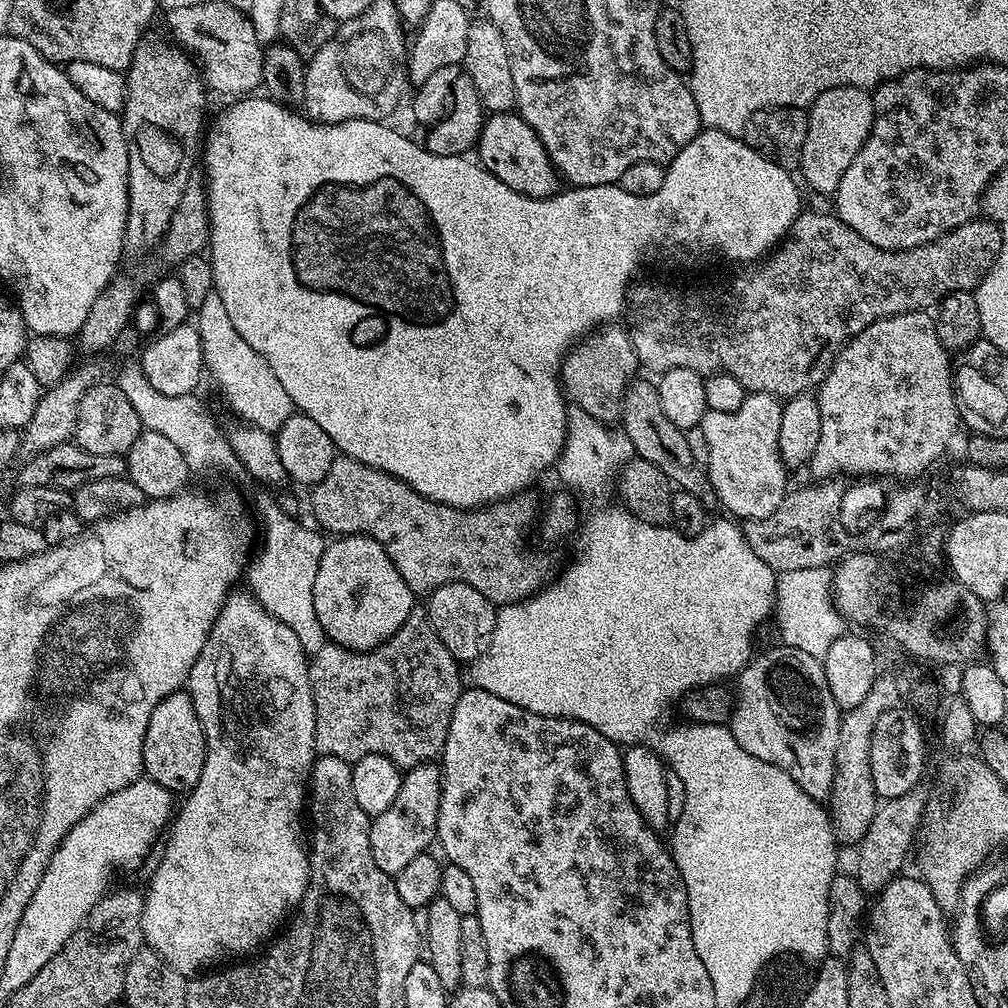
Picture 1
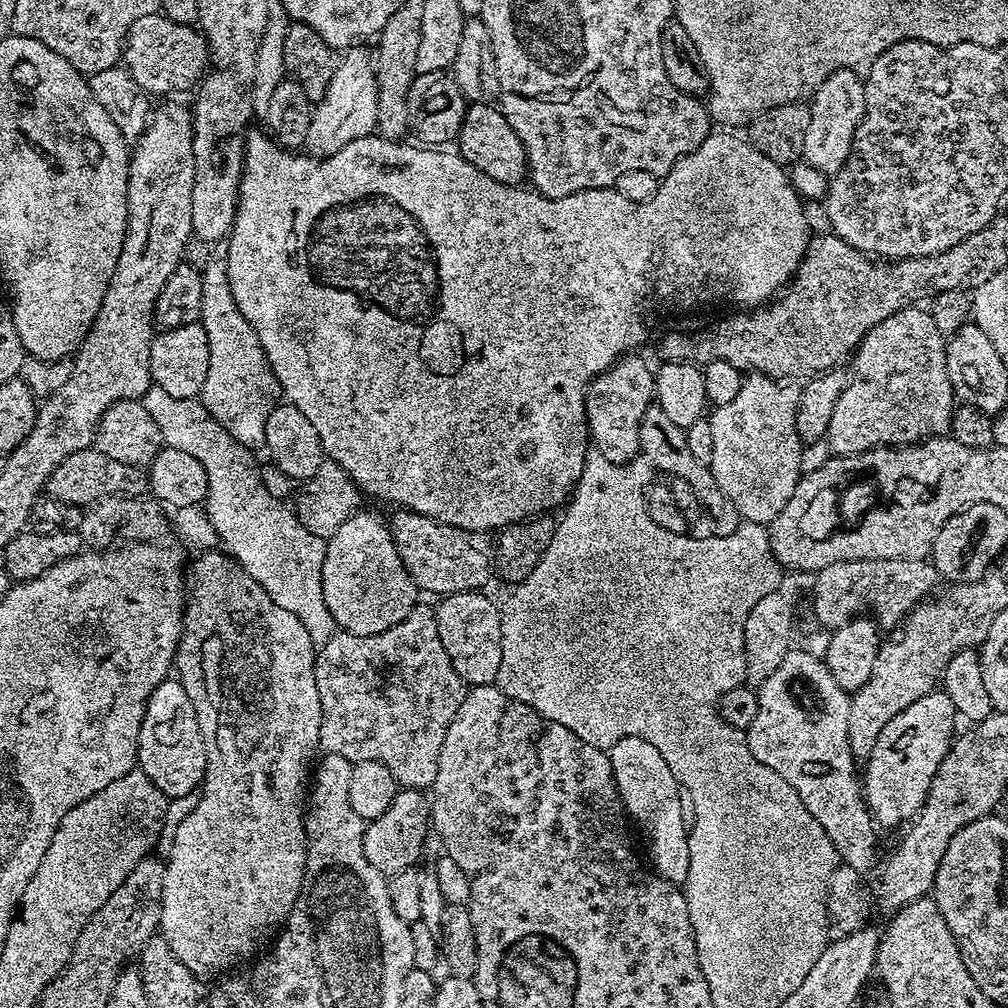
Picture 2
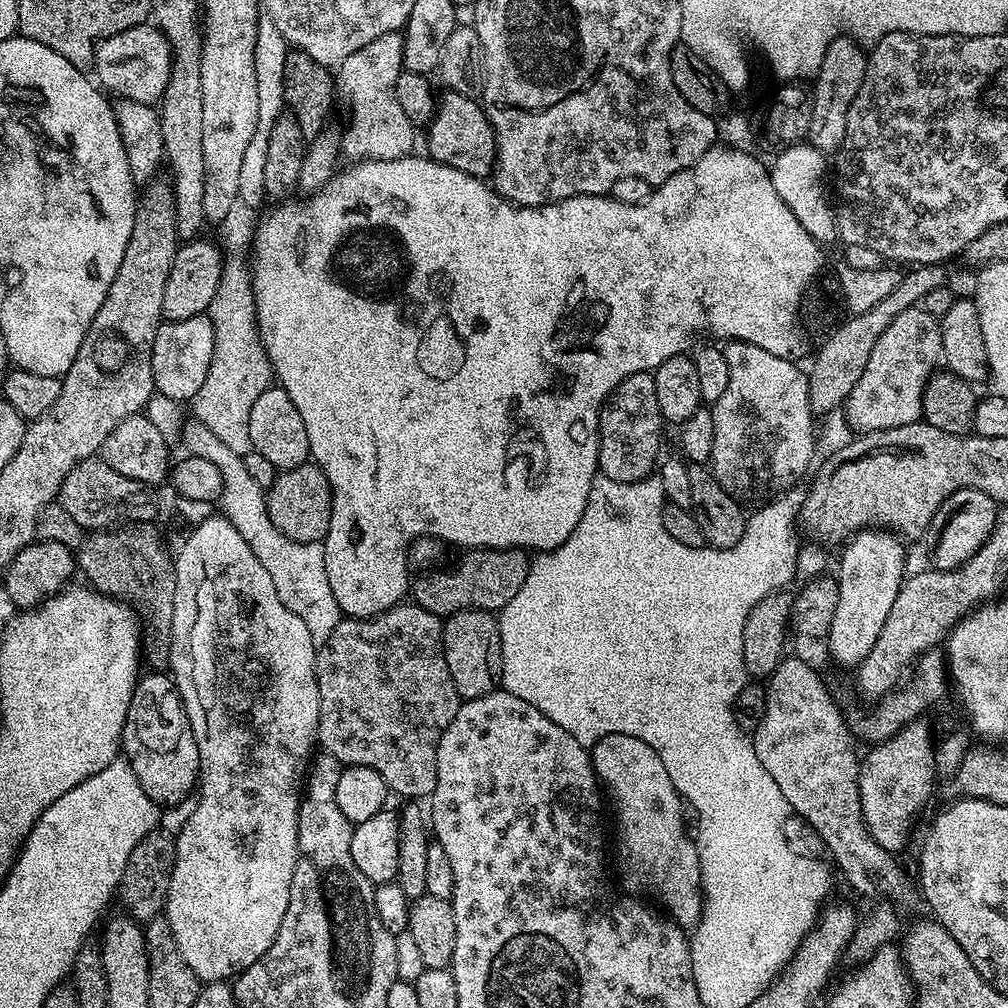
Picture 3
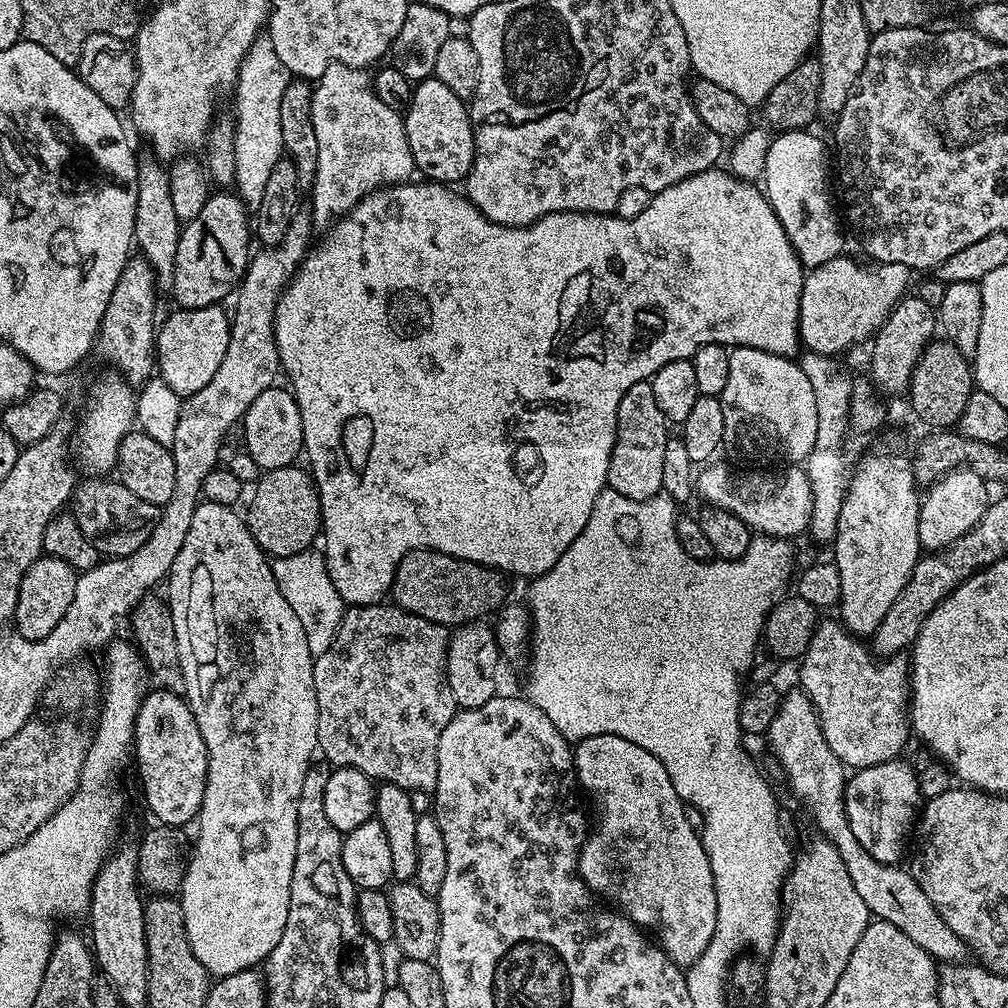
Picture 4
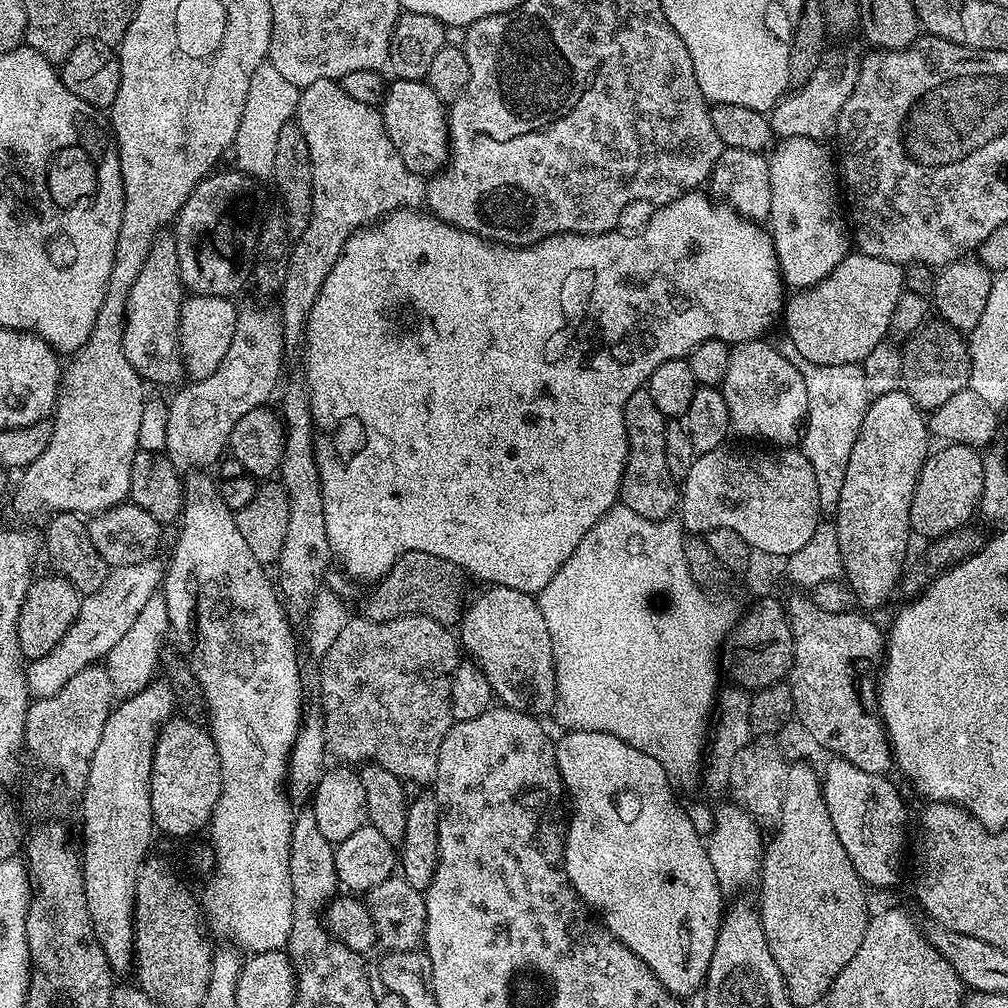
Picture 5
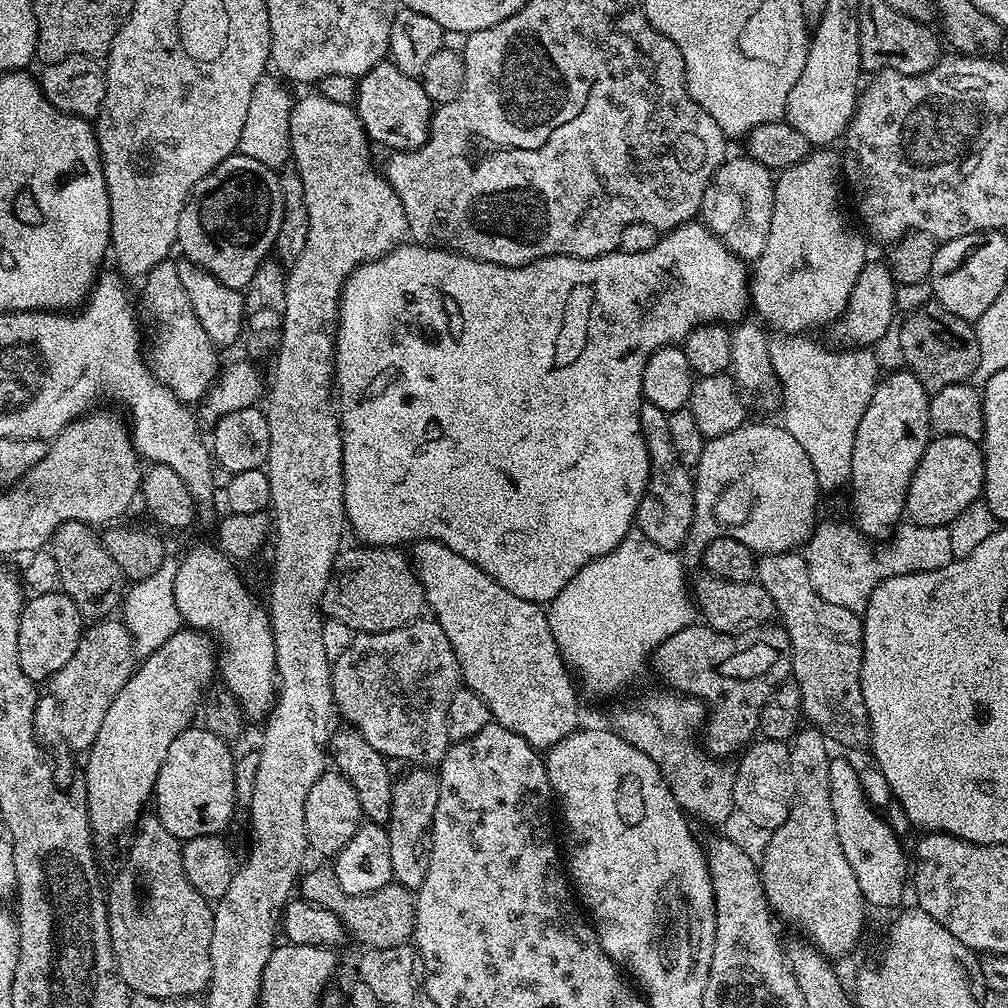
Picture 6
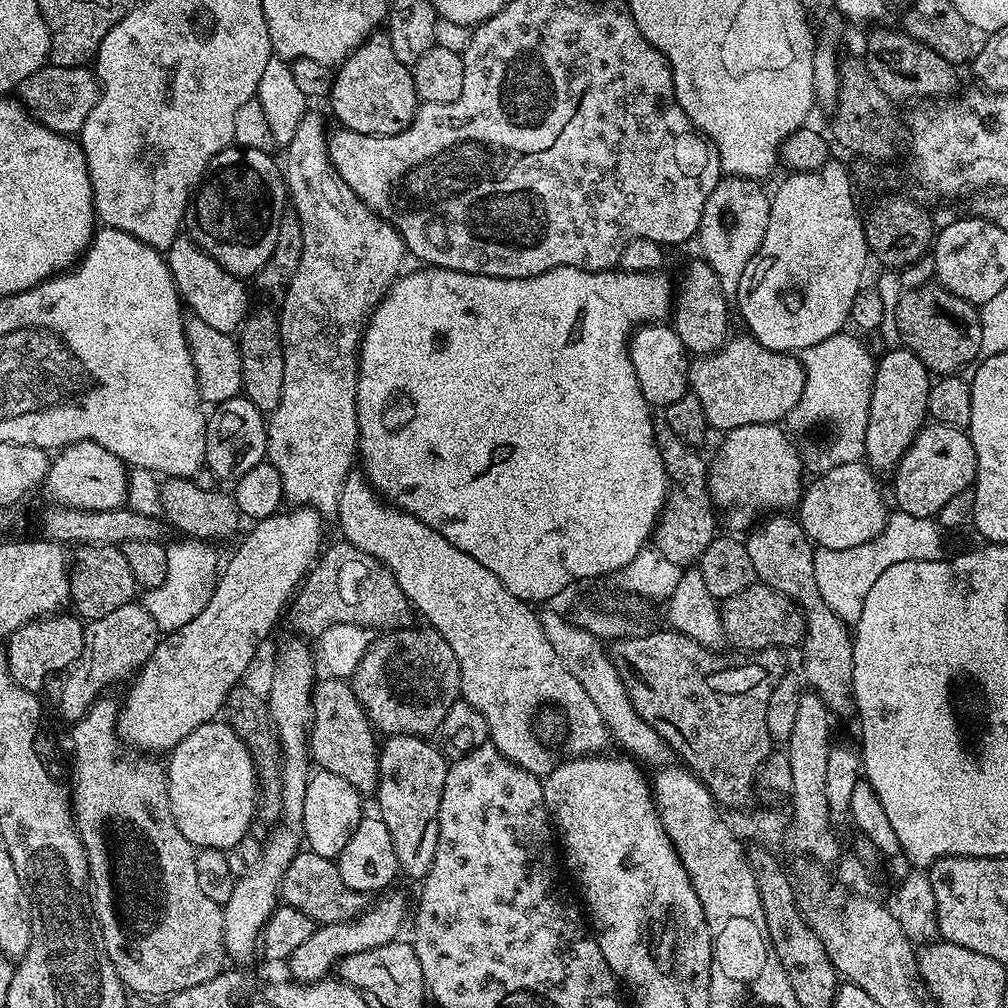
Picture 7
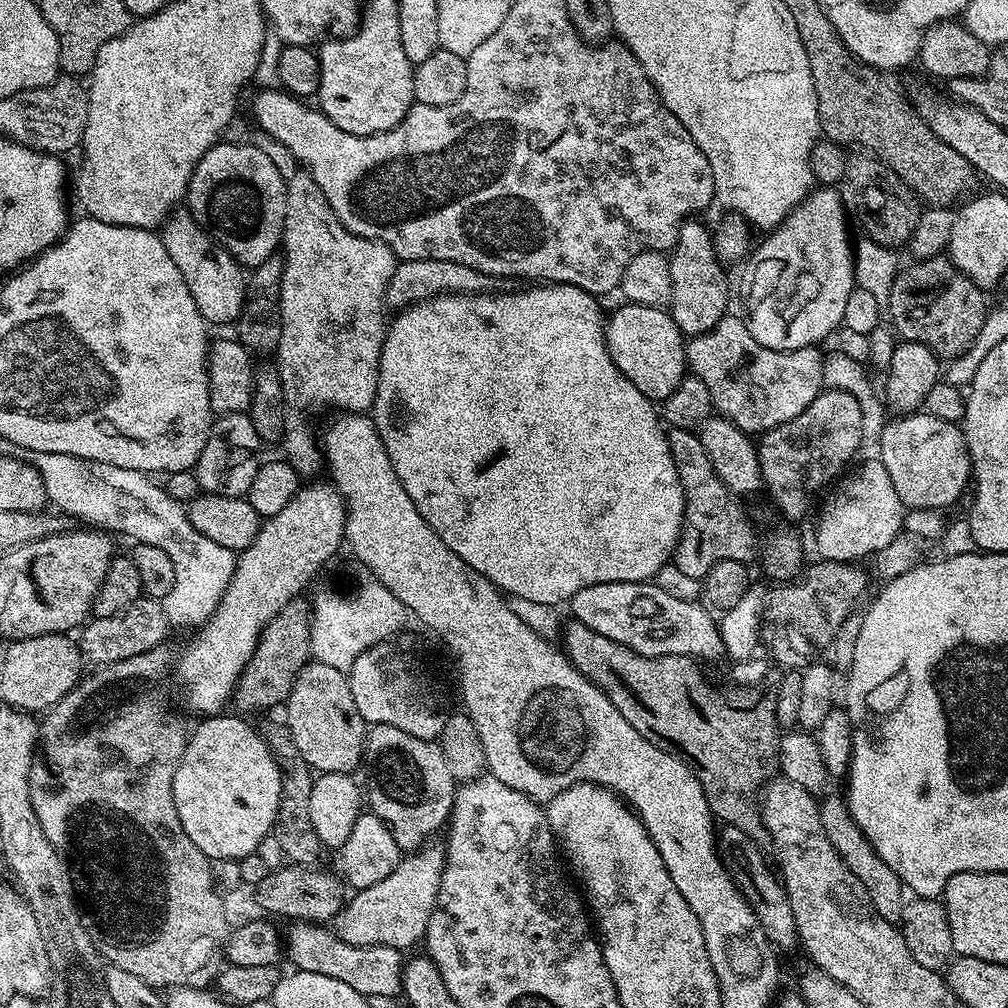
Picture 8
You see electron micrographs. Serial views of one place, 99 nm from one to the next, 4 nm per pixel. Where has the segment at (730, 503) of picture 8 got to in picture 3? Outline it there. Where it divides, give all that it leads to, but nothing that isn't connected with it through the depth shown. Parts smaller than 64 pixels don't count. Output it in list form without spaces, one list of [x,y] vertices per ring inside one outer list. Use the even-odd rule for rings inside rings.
[[[639,372],[626,378],[612,391],[600,411],[599,475],[614,478],[614,482],[638,482],[657,471],[660,453],[658,390],[652,372]]]

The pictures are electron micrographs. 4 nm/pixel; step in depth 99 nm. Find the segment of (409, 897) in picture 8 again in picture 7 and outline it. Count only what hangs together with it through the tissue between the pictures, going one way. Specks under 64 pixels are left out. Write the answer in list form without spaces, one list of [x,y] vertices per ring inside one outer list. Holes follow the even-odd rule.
[[[396,891],[381,895],[377,899],[381,899],[377,904],[375,901],[371,907],[353,919],[343,920],[337,924],[325,924],[313,930],[310,938],[306,938],[306,942],[302,942],[302,946],[298,946],[298,950],[294,950],[294,954],[288,956],[287,975],[293,981],[312,984],[315,980],[325,979],[331,973],[328,971],[331,968],[333,971],[346,954],[362,954],[362,950],[374,950],[374,946],[386,946],[390,941],[397,939],[401,935],[400,927],[403,926],[404,919],[407,916],[409,919],[410,900],[408,904],[407,898]]]

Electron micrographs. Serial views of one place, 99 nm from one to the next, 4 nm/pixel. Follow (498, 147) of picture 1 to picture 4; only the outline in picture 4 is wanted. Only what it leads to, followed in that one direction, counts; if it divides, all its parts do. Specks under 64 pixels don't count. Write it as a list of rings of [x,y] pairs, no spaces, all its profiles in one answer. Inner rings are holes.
[[[429,78],[421,80],[413,87],[412,97],[408,107],[403,109],[404,129],[406,130],[406,142],[410,142],[410,154],[416,163],[416,172],[429,181],[445,186],[455,185],[455,180],[463,181],[472,169],[474,162],[474,134],[472,133],[472,121],[470,108],[467,103],[450,86],[443,84],[441,80]]]

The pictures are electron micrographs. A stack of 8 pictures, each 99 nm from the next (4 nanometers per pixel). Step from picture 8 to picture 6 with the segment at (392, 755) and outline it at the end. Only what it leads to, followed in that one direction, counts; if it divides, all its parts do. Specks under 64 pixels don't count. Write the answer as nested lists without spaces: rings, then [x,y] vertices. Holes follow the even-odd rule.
[[[407,769],[405,776],[397,775],[392,785],[392,805],[386,825],[390,838],[390,870],[395,883],[403,888],[415,890],[426,882],[426,870],[430,870],[430,850],[432,849],[432,823],[434,810],[438,807],[440,777],[433,769]]]

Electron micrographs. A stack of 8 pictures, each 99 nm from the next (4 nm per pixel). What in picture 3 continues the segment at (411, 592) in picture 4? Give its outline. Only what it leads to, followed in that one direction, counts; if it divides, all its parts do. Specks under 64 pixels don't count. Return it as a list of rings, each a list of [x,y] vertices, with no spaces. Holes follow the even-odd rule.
[[[478,548],[468,550],[453,568],[437,567],[419,573],[416,585],[412,588],[411,599],[419,608],[441,618],[452,616],[462,610],[482,610],[499,613],[501,608],[518,594],[530,567],[527,551],[514,548]],[[437,571],[437,572],[436,572]]]

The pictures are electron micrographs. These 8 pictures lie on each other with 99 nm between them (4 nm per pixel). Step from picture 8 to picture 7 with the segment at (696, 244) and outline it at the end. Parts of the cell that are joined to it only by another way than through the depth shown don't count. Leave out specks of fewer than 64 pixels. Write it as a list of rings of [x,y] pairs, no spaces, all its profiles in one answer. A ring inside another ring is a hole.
[[[696,258],[685,270],[684,281],[678,284],[674,296],[674,327],[678,338],[682,338],[682,346],[689,354],[693,357],[709,356],[724,346],[730,339],[728,311],[730,305],[720,289],[718,276],[707,261]]]

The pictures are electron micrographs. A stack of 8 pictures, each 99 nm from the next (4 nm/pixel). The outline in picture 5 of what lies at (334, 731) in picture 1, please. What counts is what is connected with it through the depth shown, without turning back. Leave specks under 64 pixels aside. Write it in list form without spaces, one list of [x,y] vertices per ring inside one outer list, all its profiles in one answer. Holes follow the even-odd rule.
[[[425,616],[393,620],[348,619],[334,646],[330,646],[319,661],[324,742],[327,751],[340,759],[337,761],[352,766],[365,762],[377,764],[409,785],[428,786],[435,781],[442,738],[446,738],[454,723],[450,690],[452,676],[462,656],[457,637],[448,632],[451,631],[445,625]]]

